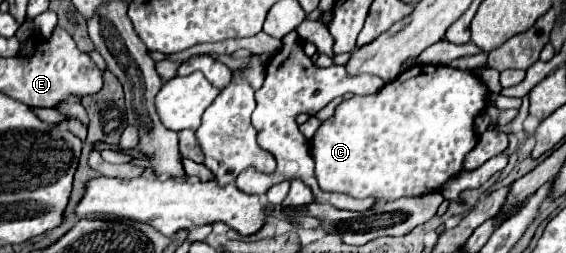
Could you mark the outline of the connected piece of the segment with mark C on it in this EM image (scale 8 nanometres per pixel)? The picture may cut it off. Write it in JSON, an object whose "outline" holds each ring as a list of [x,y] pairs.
{"outline":[[[416,64],[402,72],[394,82],[384,84],[380,92],[344,100],[330,118],[322,120],[310,138],[310,156],[320,188],[324,192],[348,194],[358,200],[374,198],[376,204],[440,190],[450,178],[460,174],[466,154],[476,146],[474,120],[484,114],[488,94],[486,82],[472,70]]]}

